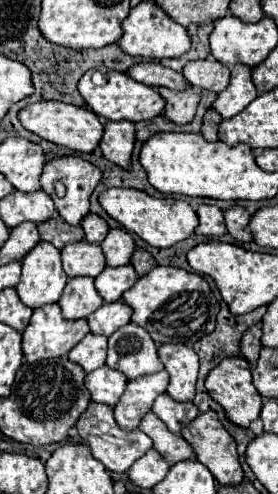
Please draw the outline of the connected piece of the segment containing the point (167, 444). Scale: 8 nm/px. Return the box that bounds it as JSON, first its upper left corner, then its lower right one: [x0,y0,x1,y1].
[138,412,194,464]

